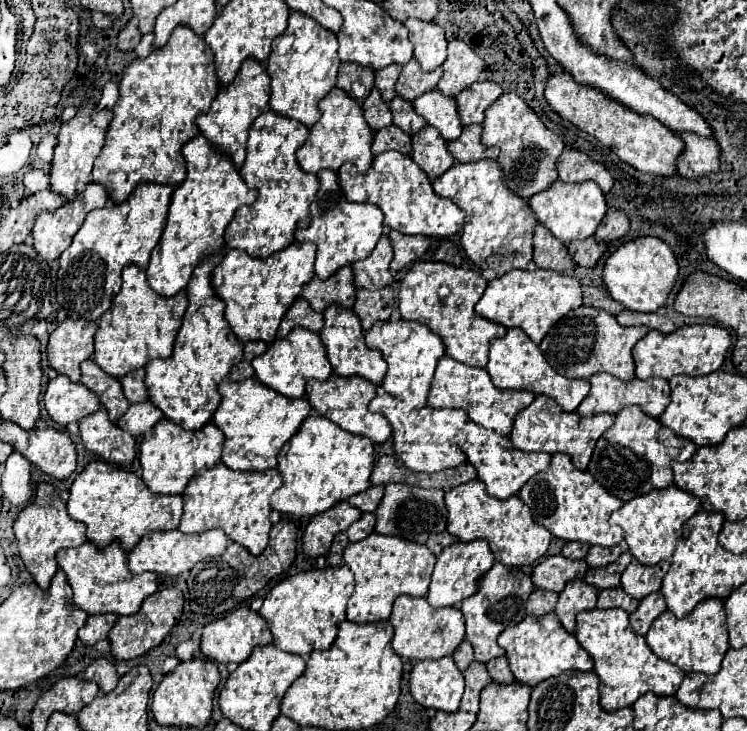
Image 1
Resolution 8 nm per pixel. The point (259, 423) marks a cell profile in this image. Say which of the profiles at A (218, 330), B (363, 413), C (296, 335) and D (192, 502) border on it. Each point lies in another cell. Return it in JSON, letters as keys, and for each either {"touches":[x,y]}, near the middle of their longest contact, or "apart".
{"A":{"touches":[220,397]},"B":{"touches":[310,404]},"C":{"touches":[277,391]},"D":{"touches":[243,470]}}

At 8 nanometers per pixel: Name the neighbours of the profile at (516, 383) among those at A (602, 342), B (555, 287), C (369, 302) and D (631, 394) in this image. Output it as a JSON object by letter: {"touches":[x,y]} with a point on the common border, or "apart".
{"A":{"touches":[555,370]},"B":{"touches":[525,333]},"C":"apart","D":{"touches":[586,395]}}

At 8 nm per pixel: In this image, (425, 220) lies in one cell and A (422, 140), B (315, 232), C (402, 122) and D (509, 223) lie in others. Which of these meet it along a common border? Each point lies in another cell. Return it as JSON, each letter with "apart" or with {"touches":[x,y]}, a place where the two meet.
{"A":{"touches":[420,168]},"B":{"touches":[360,203]},"C":"apart","D":{"touches":[453,203]}}

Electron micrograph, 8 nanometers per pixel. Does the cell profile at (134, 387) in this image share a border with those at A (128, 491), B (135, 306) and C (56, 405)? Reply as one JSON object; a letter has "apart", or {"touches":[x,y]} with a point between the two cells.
{"A":"apart","B":{"touches":[132,371]},"C":"apart"}

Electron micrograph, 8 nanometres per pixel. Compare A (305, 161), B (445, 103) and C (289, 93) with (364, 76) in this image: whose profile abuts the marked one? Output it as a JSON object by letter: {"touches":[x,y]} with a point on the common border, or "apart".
{"A":{"touches":[347,93]},"B":"apart","C":{"touches":[337,74]}}

